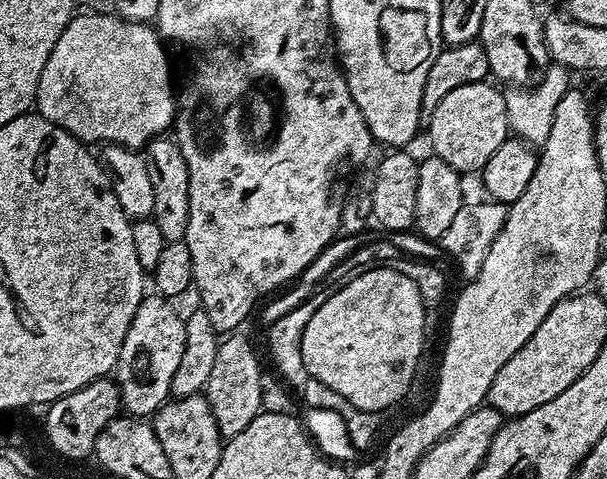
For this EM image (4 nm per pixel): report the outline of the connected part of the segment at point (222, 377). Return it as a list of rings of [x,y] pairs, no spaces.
[[[234,332],[221,342],[215,356],[215,368],[211,371],[211,380],[204,388],[205,399],[209,401],[212,414],[224,439],[234,438],[243,432],[261,409],[261,375],[263,367],[253,351],[253,346],[244,338],[244,333]]]

